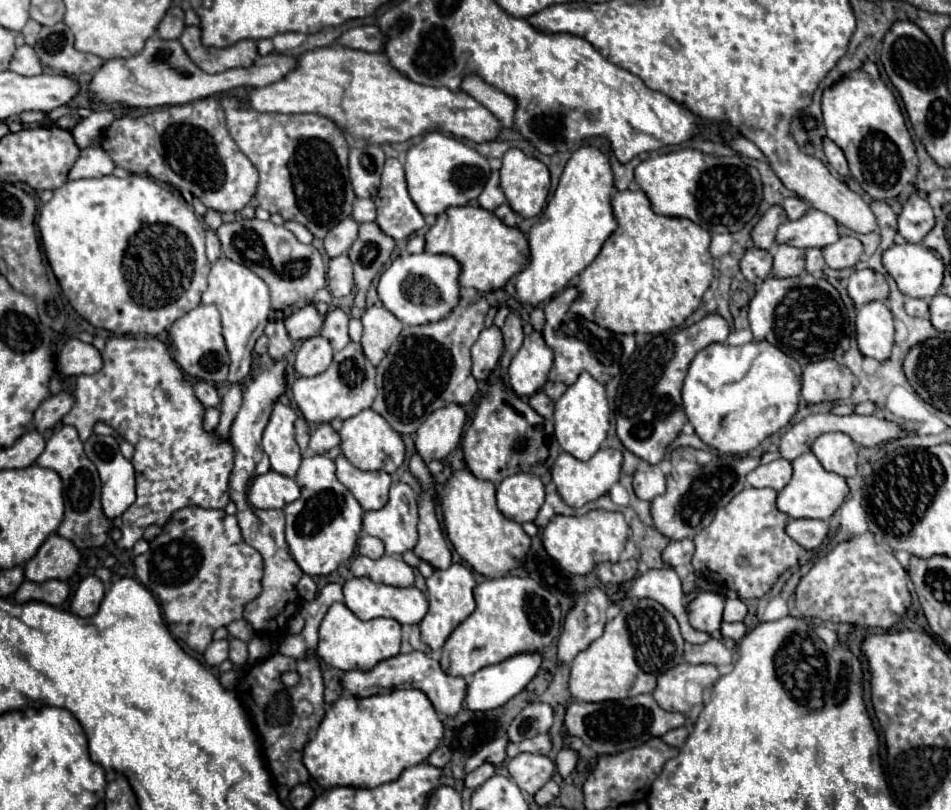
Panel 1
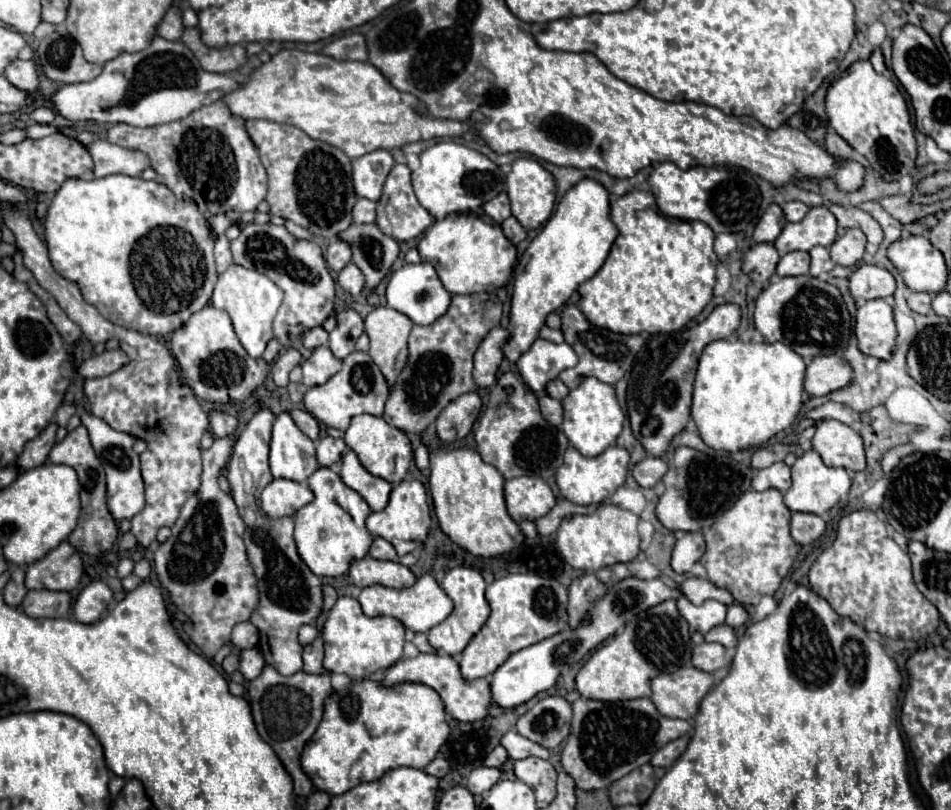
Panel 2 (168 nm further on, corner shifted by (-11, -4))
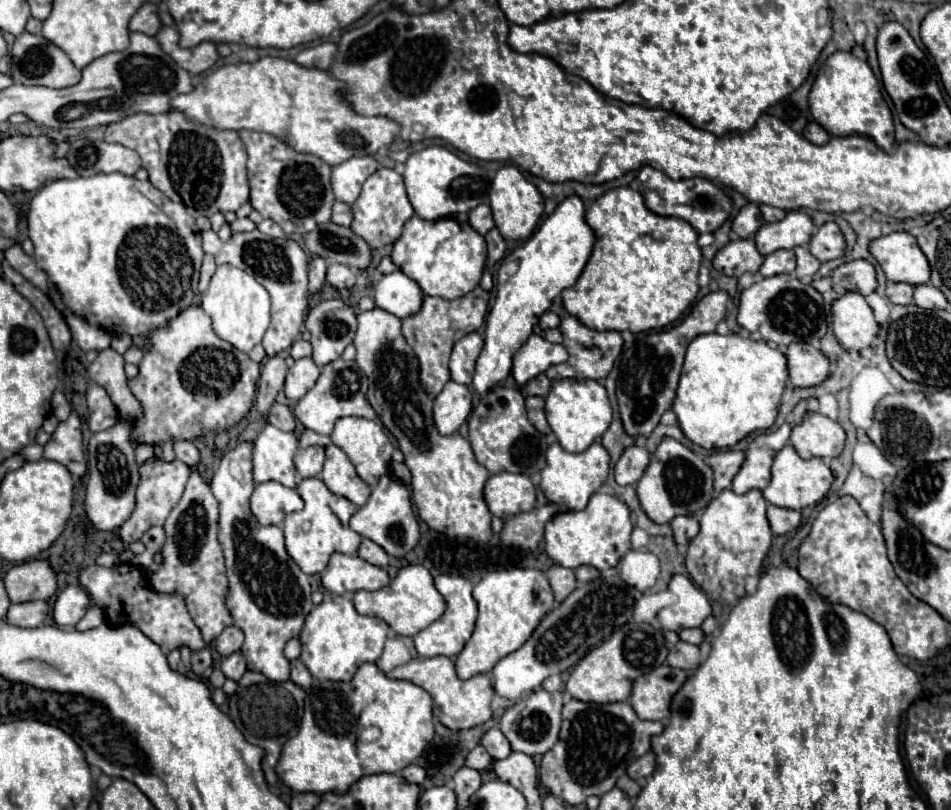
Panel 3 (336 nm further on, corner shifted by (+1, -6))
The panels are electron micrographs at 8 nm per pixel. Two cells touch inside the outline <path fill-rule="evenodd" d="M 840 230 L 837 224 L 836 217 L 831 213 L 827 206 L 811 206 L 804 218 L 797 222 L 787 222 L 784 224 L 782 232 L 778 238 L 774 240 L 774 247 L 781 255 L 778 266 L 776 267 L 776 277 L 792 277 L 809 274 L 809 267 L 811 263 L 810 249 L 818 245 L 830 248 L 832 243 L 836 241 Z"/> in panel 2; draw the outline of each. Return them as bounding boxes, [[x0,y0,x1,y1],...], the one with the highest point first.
[[773,204,839,256],[776,251,811,277]]

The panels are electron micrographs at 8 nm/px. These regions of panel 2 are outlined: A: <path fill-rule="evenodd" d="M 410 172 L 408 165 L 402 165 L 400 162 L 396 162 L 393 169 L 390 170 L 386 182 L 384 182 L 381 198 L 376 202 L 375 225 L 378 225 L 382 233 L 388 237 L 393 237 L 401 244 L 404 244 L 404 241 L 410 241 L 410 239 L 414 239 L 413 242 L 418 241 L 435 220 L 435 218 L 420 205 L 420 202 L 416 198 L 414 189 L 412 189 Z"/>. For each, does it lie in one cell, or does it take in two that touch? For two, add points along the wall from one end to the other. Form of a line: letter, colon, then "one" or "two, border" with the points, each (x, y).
A: one

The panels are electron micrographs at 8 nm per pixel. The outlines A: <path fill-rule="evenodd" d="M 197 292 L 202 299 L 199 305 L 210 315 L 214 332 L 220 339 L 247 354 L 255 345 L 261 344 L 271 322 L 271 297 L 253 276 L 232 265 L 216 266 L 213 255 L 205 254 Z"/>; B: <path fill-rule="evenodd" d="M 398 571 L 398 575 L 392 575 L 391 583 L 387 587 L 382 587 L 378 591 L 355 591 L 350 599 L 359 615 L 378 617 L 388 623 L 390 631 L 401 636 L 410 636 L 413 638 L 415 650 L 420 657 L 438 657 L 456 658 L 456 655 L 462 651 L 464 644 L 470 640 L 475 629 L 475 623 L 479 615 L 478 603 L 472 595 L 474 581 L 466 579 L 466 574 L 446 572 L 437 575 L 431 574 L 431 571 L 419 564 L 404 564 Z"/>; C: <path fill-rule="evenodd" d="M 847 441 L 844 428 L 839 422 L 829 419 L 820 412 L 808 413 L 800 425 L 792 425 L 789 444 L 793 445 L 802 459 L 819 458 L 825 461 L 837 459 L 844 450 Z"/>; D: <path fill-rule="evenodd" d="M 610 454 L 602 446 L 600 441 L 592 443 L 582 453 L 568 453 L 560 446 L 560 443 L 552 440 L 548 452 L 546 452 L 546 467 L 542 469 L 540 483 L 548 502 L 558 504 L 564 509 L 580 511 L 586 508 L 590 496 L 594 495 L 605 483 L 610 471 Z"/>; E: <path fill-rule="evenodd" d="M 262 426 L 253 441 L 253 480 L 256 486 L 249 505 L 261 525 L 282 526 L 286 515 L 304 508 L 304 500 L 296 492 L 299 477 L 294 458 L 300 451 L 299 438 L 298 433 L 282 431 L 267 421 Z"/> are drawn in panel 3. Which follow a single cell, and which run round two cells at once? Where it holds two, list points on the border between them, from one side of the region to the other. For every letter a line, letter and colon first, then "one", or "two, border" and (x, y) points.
A: two, border (217, 266), (211, 275), (205, 291), (199, 295)
B: two, border (434, 575), (434, 586), (443, 598), (445, 608), (436, 620), (422, 628), (413, 637)
C: one
D: one
E: two, border (256, 484), (265, 480), (274, 480), (281, 482), (285, 486), (295, 488)

